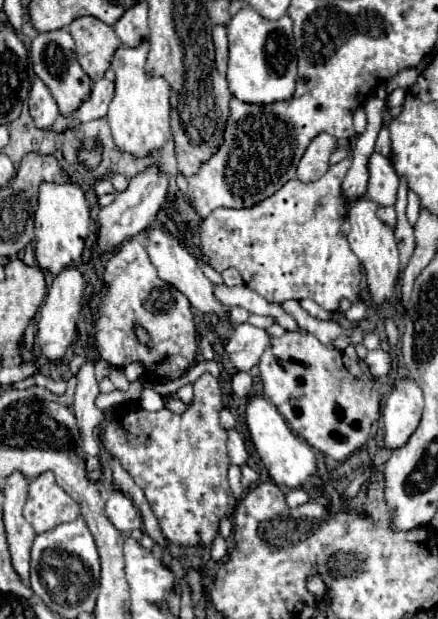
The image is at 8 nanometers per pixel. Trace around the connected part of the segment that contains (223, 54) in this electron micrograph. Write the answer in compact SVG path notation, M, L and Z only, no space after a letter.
M214 27L212 29L212 41L214 41L214 49L216 49L216 67L220 75L226 75L226 67L228 67L228 39L226 39L226 27Z

